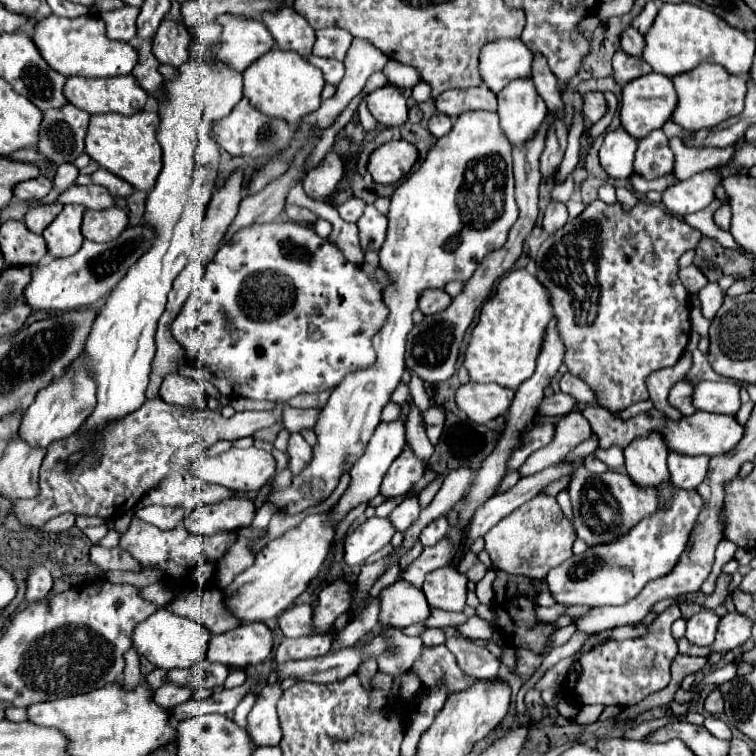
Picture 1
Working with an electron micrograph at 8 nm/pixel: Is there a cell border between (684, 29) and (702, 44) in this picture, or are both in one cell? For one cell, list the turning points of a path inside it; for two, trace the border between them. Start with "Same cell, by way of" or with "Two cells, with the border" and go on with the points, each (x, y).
Same cell, by way of (697, 34)

